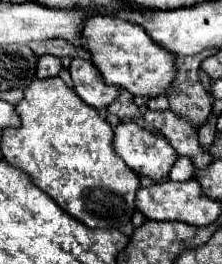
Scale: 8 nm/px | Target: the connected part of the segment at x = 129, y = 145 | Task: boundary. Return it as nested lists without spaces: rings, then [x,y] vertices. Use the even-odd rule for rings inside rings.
[[[121,121],[113,135],[115,153],[137,173],[159,181],[177,161],[177,151],[133,121]]]

